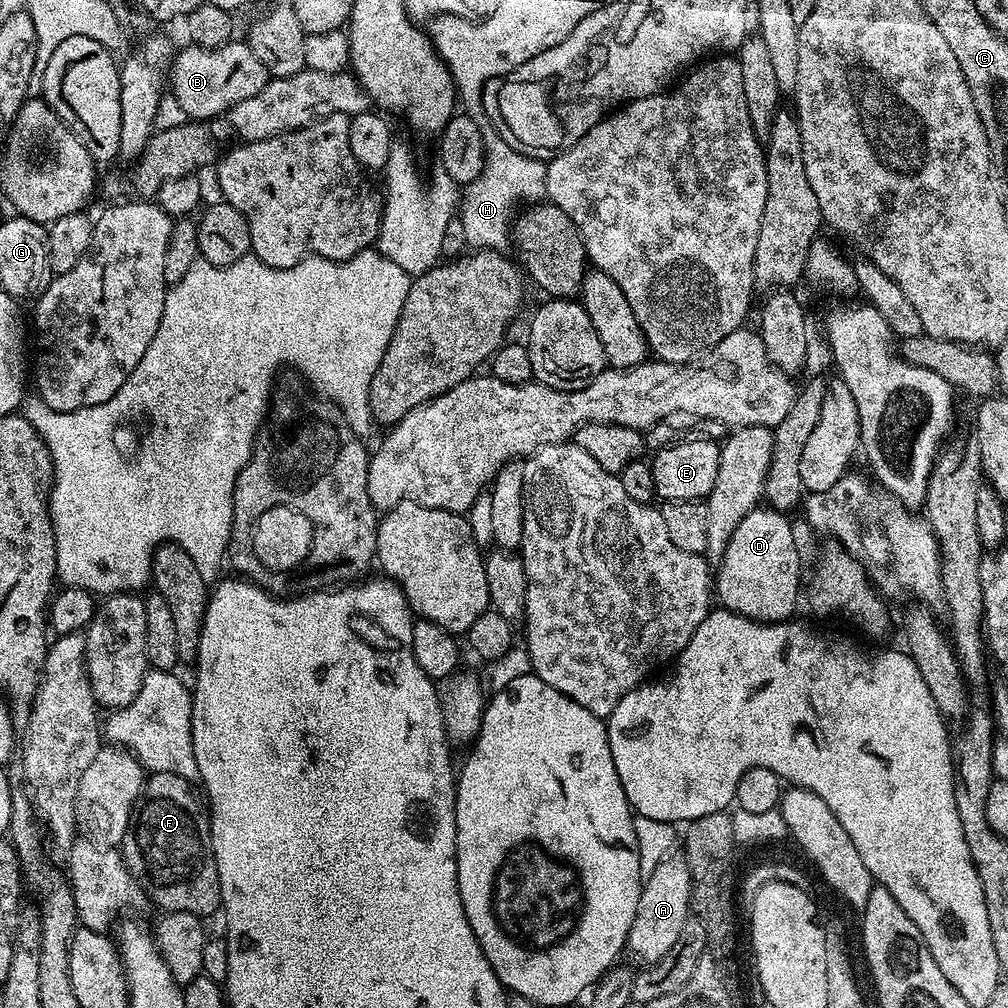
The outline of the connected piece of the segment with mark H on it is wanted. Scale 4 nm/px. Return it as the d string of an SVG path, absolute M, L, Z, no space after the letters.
M499 147L487 149L482 174L478 174L478 178L474 178L474 182L470 182L463 189L458 205L458 217L466 230L466 238L469 245L476 250L503 249L503 244L507 245L510 240L510 229L514 223L514 213L517 211L516 204L524 206L529 202L540 202L546 196L544 187L547 163L515 147Z

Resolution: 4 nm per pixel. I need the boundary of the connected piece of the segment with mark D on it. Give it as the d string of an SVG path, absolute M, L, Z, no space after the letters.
M757 506L730 534L730 542L726 546L726 554L718 561L714 572L714 596L729 612L757 620L763 624L780 624L783 620L793 619L796 599L802 596L802 580L800 584L800 563L802 557L798 546L794 546L793 535L790 534L789 517L783 512L767 506Z

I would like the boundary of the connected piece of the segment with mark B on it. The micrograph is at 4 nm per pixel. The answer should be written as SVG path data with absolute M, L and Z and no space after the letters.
M229 42L217 48L197 48L195 46L181 47L177 51L170 69L170 95L178 100L185 111L187 119L192 122L209 122L215 116L223 117L238 102L258 94L270 79L268 71L254 58L254 50L246 42Z

